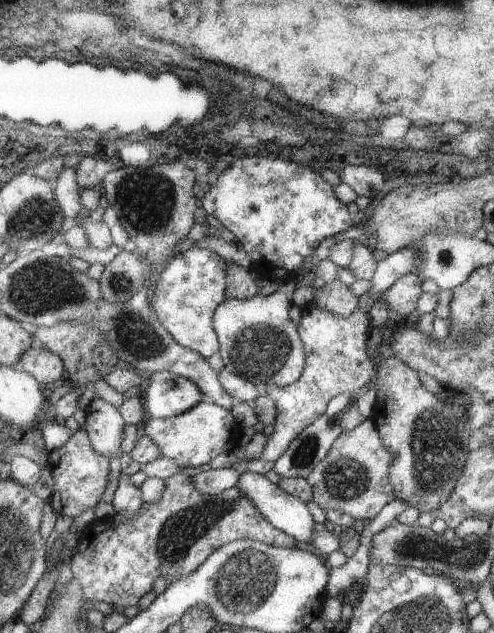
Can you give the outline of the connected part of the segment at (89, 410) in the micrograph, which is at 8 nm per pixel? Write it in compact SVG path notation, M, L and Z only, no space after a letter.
M87 396L83 410L86 420L84 429L91 438L92 446L106 458L120 459L120 442L124 438L124 418L118 407L104 402L100 396Z

